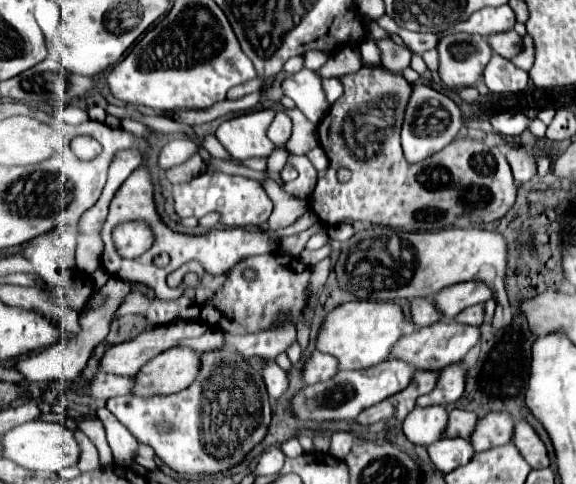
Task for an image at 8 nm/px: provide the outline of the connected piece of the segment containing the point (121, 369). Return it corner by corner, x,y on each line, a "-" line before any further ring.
173,321
169,325
161,325
155,327
151,331
143,331
141,335
137,335
135,339
121,343
121,345
113,345
105,351
103,359
101,359
101,371
105,373
115,373
115,375
137,375
139,369
151,361
151,357
157,357
157,353
163,353
171,347
177,347
183,339
193,339
193,337
201,337
207,331
207,325
203,321

